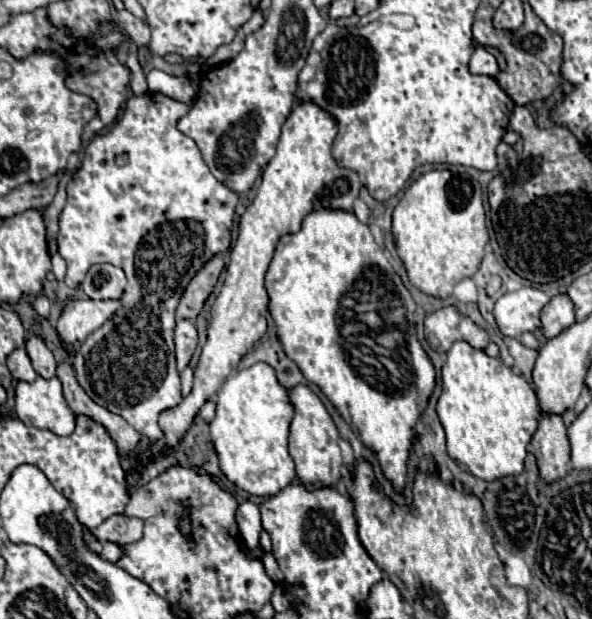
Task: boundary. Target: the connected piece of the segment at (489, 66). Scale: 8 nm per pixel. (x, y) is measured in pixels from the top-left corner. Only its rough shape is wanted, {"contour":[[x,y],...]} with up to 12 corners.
{"contour":[[477,46],[469,70],[473,74],[497,76],[497,60]]}

